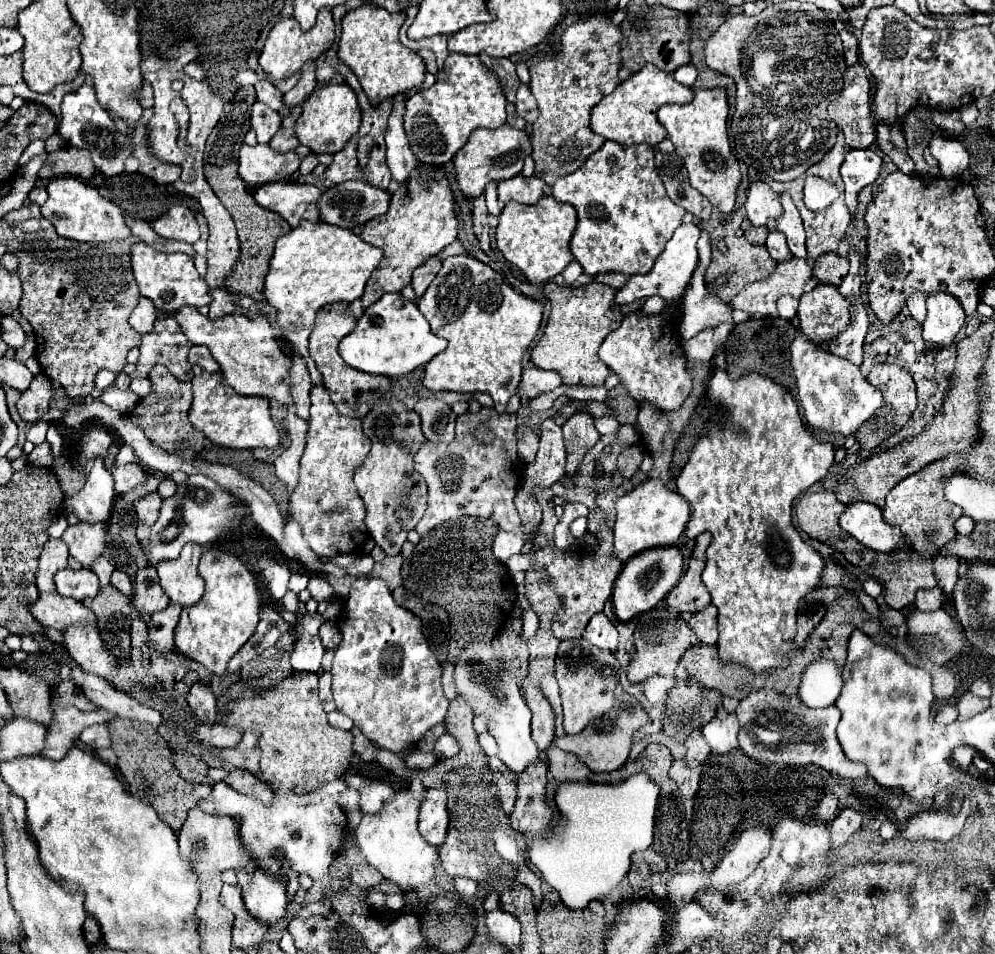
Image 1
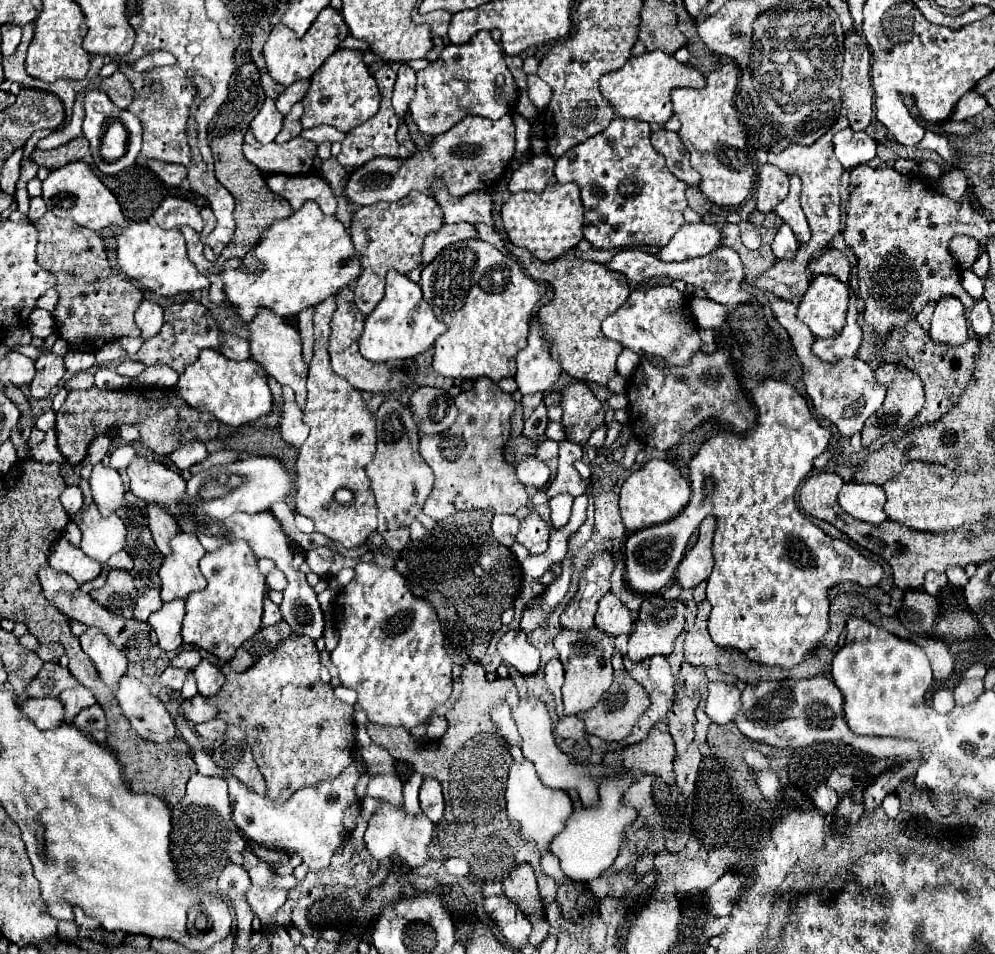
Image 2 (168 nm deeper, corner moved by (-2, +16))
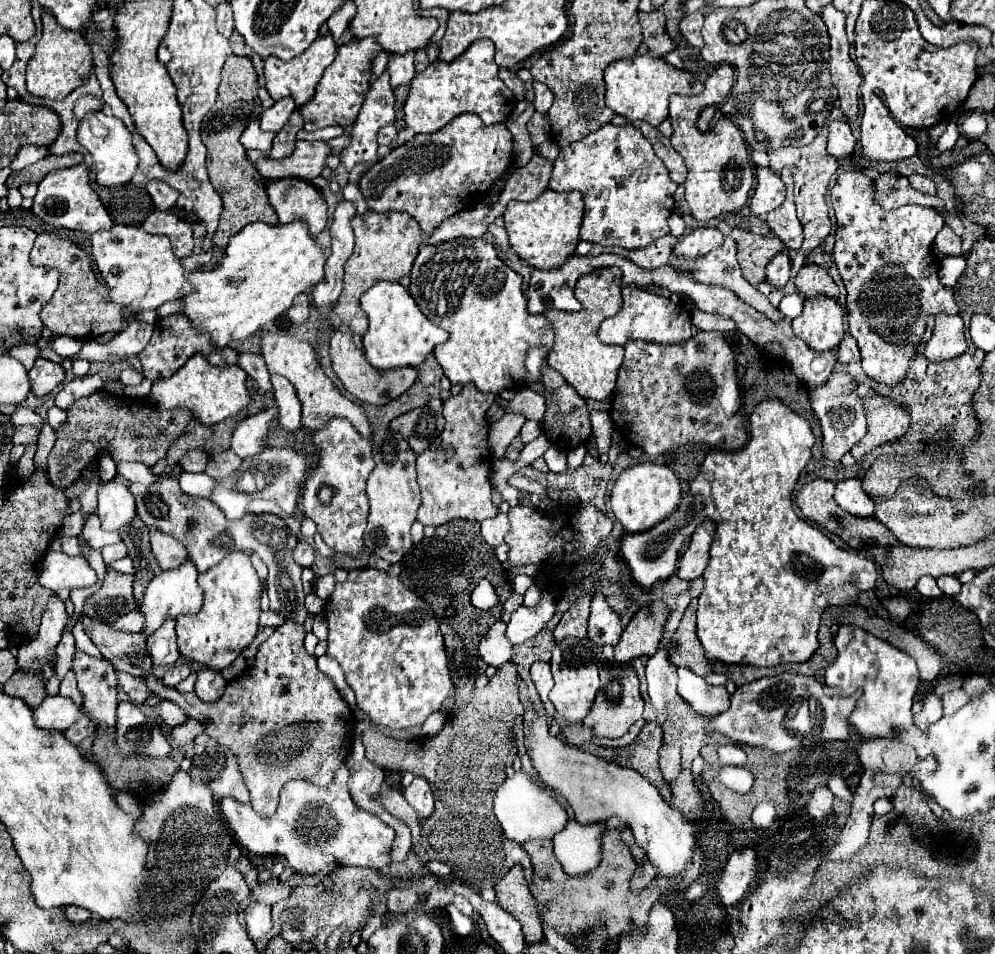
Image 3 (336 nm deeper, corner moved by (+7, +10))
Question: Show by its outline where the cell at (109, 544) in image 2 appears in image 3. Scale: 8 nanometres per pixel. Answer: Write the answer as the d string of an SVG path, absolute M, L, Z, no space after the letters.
M92 514L92 516L88 518L88 522L84 524L82 536L84 536L84 540L86 540L92 548L96 548L96 550L102 548L102 546L106 546L106 544L116 544L116 542L120 542L120 534L118 534L118 532L106 532L106 530L102 530L100 518L98 518L96 514Z

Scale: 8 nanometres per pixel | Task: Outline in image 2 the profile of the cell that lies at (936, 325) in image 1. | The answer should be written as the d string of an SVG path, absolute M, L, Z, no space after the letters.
M947 296L937 302L933 318L931 318L931 328L929 336L935 342L943 344L963 344L967 340L967 322L965 322L965 308L963 304L953 296Z

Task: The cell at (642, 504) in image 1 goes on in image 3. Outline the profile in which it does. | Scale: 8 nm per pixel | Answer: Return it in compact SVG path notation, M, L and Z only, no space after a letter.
M640 462L634 464L618 476L614 490L612 490L612 510L616 520L624 526L626 532L636 534L636 532L646 532L658 522L662 522L666 516L670 516L678 504L680 504L680 482L676 474L668 466L660 466L654 462Z

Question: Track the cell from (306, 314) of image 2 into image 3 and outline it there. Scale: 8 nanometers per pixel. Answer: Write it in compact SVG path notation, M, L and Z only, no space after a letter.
M298 294L298 298L294 298L294 306L290 306L286 314L294 324L302 324L308 318L308 294Z

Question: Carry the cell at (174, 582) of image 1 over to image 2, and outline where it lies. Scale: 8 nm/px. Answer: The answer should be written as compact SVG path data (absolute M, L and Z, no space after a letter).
M179 532L171 540L171 556L165 556L159 568L163 602L171 602L175 598L185 600L191 592L207 586L207 580L199 570L203 554L205 548L197 540L195 532Z

